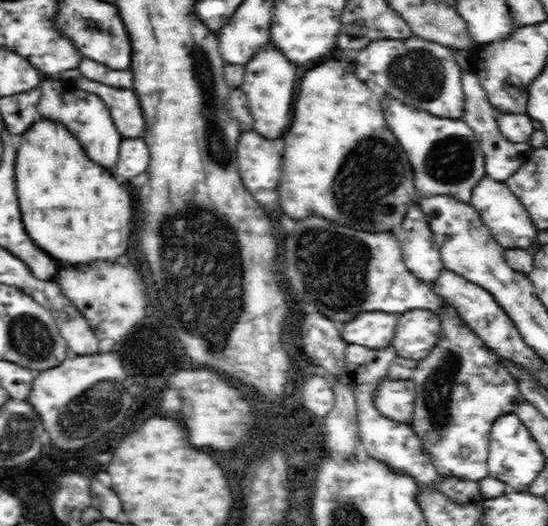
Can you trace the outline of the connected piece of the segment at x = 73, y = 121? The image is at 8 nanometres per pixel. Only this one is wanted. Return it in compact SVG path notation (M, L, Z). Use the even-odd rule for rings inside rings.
M51 78L41 82L38 115L54 121L60 120L70 129L72 135L80 136L79 144L84 144L84 148L88 148L88 156L92 156L96 164L104 164L104 168L112 170L118 160L118 148L120 148L122 136L116 132L118 129L112 124L114 120L108 114L108 108L98 96L76 90L74 86L64 86L62 82L66 81Z

